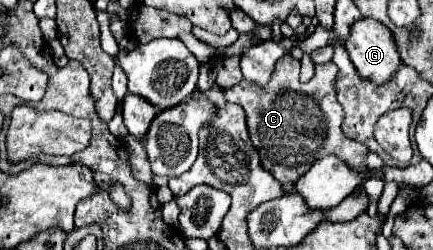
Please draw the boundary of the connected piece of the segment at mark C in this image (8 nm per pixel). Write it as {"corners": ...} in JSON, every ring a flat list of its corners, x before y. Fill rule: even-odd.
{"corners":[[289,53,283,55,269,79,267,85,255,85,247,79,237,83,231,89,225,89,225,99,229,103,235,103,245,107,247,115,247,127,251,143,255,145,261,165,279,181,279,183,295,183,309,167,325,157,325,155,337,155,343,161,347,161,355,169,365,169,365,153,367,147,363,147,357,141,351,141,343,135,341,129,344,112,337,99,335,99,335,65,329,61,325,65,317,65,317,85,313,81,301,83,299,81,299,69,301,63,293,59],[315,87,317,87,317,99,315,99],[267,93,299,93,297,99,265,99]]}

